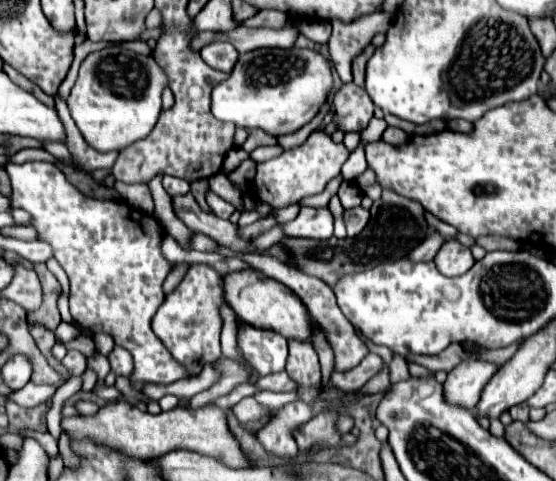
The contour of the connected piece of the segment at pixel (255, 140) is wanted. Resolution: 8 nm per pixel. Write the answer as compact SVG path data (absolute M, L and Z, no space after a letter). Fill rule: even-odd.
M254 129L254 131L250 131L250 135L248 135L248 139L244 141L242 149L244 149L246 153L250 153L250 151L254 151L254 149L260 147L260 145L276 145L276 143L278 143L276 137L268 135L268 133L260 133L260 129Z

